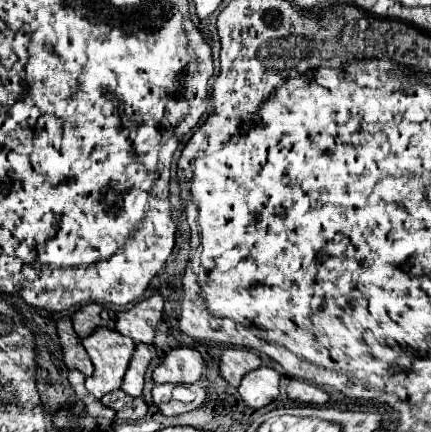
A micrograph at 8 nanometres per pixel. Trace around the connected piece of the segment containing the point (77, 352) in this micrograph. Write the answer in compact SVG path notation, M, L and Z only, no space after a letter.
M62 317L58 323L58 335L60 335L60 345L64 351L64 363L68 369L78 369L82 371L86 377L92 375L92 361L86 353L86 349L82 347L80 337L76 335L70 317Z

